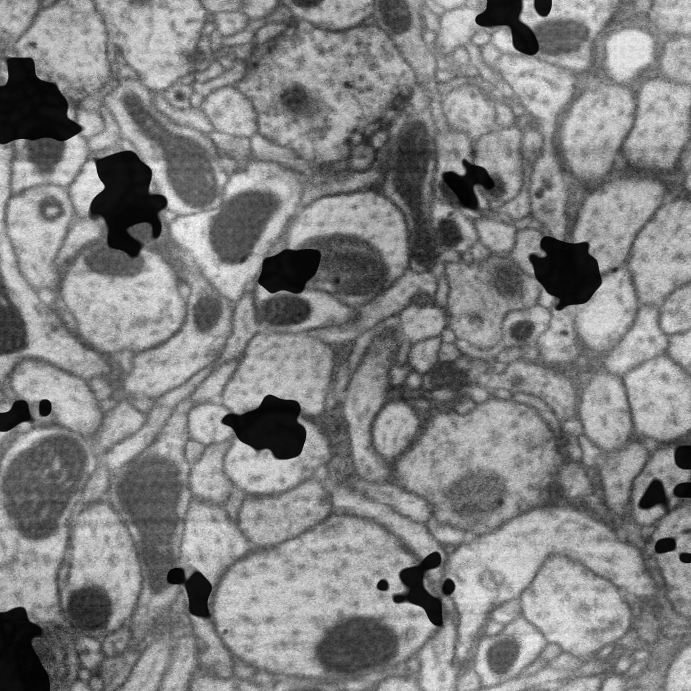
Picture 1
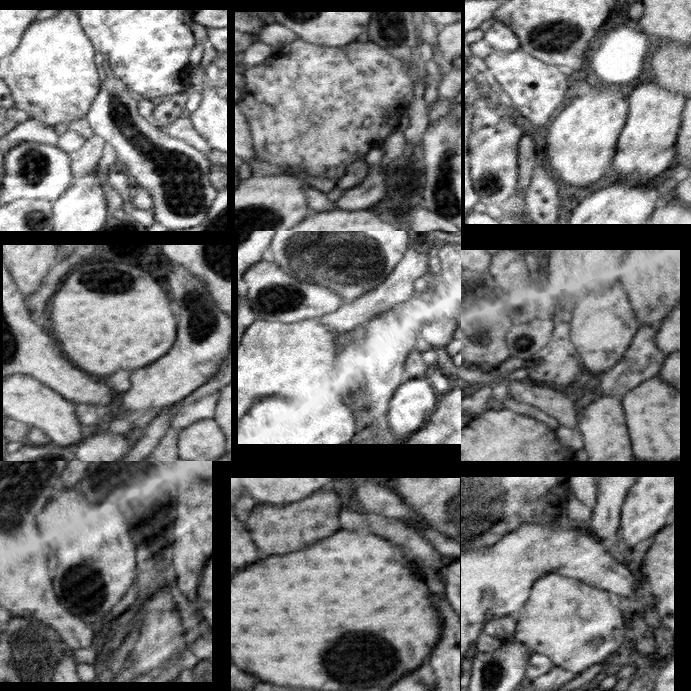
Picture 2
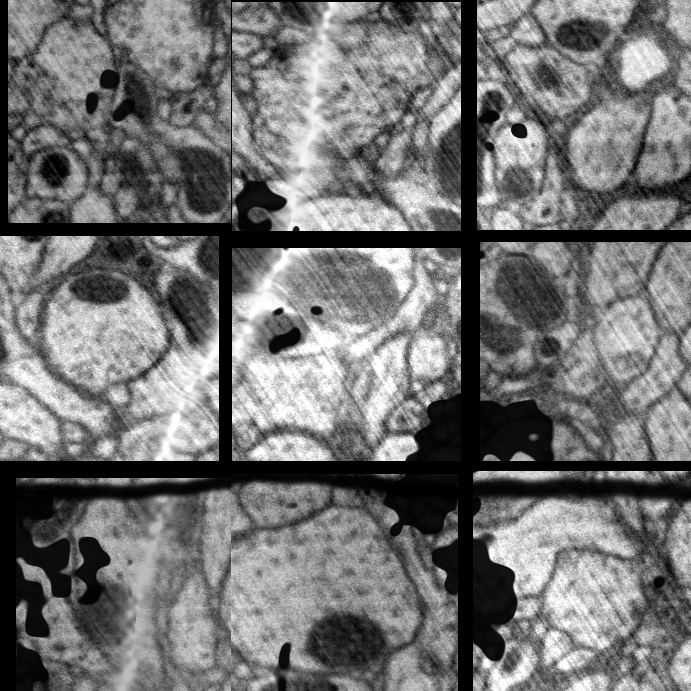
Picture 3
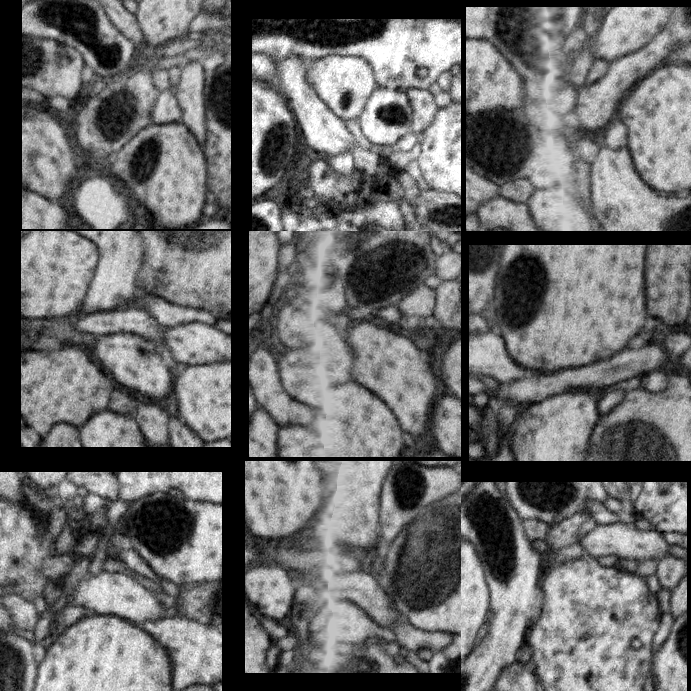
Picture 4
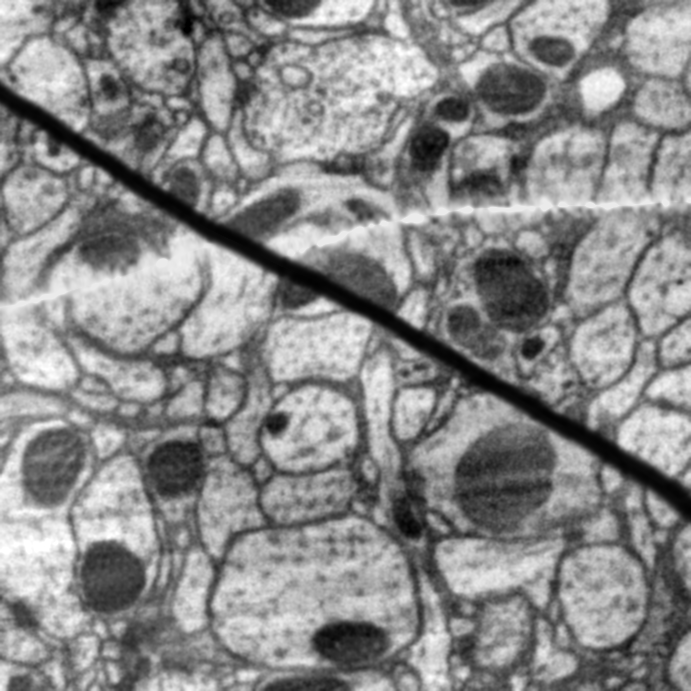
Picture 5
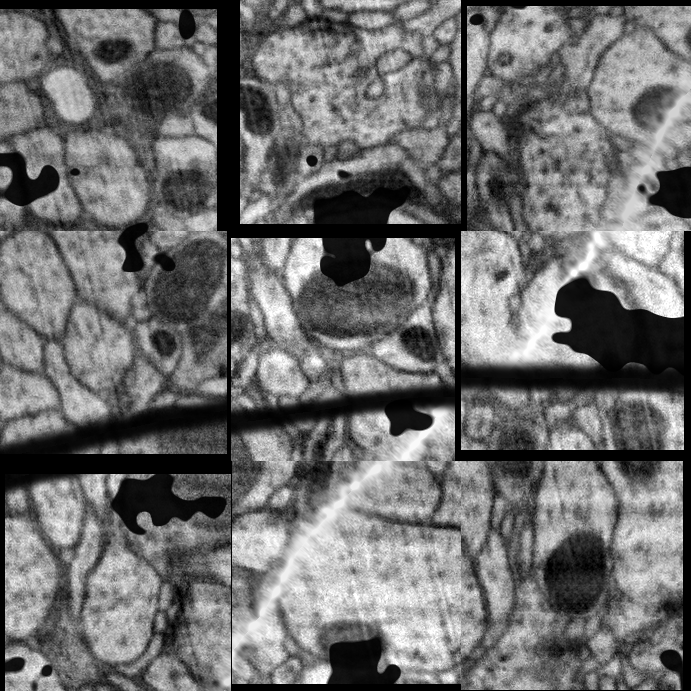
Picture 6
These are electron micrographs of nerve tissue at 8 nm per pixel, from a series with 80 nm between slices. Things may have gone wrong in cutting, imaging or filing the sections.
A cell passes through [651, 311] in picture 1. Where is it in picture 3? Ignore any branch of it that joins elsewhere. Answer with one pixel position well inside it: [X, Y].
[667, 367]

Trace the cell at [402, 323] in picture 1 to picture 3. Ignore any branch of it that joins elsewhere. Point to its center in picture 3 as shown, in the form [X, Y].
[428, 359]

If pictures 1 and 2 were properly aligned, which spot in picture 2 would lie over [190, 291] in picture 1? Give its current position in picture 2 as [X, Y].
[182, 310]

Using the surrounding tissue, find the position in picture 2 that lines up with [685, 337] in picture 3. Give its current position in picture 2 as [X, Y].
[662, 335]

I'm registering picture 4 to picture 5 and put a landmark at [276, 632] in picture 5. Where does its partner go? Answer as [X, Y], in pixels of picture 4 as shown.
[73, 672]

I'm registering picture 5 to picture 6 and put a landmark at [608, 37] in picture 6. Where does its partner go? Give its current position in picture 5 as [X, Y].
[73, 48]

